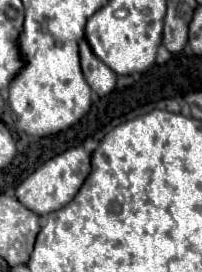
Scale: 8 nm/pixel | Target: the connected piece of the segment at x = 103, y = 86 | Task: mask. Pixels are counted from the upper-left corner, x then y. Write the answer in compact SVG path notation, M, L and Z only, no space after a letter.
M86 39L80 41L80 61L82 61L82 73L94 93L104 97L116 87L116 73L92 53Z

